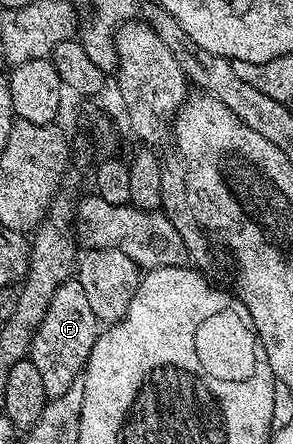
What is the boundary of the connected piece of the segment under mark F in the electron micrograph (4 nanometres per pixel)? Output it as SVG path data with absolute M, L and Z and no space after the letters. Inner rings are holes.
M75 278L64 281L58 290L54 290L54 298L50 298L50 306L46 306L46 314L30 345L30 359L42 377L42 387L49 398L77 387L84 369L88 367L97 335L98 321L94 310L90 310L86 290L82 290L80 281Z

